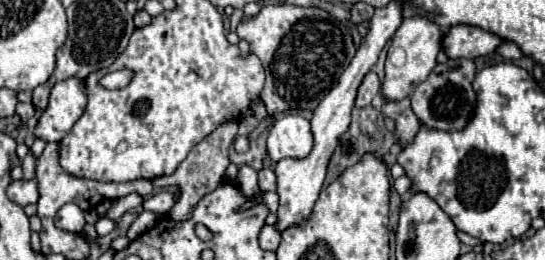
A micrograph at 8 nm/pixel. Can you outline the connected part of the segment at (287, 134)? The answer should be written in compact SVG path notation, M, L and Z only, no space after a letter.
M297 114L281 116L267 136L267 154L273 162L283 158L305 158L313 148L309 120Z

